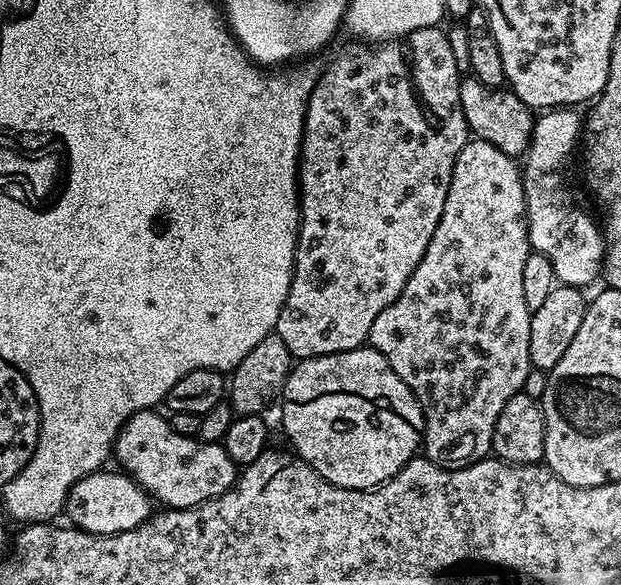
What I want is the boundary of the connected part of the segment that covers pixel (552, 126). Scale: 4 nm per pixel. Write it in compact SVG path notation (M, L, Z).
M550 108L534 121L533 134L529 138L529 148L523 155L521 179L525 189L525 221L529 224L529 245L555 268L555 276L562 286L586 288L600 279L605 264L605 236L602 227L577 203L569 182L565 179L565 169L573 149L578 149L583 138L583 118L573 108Z

